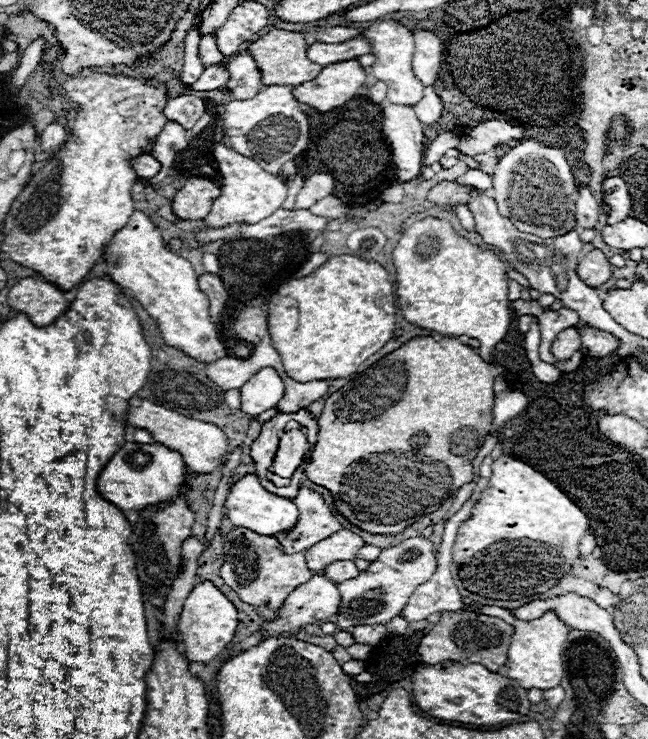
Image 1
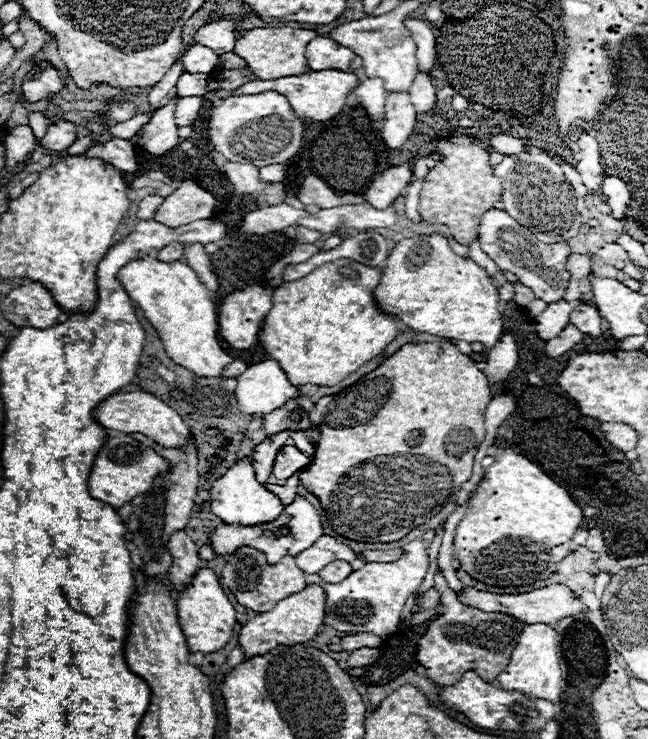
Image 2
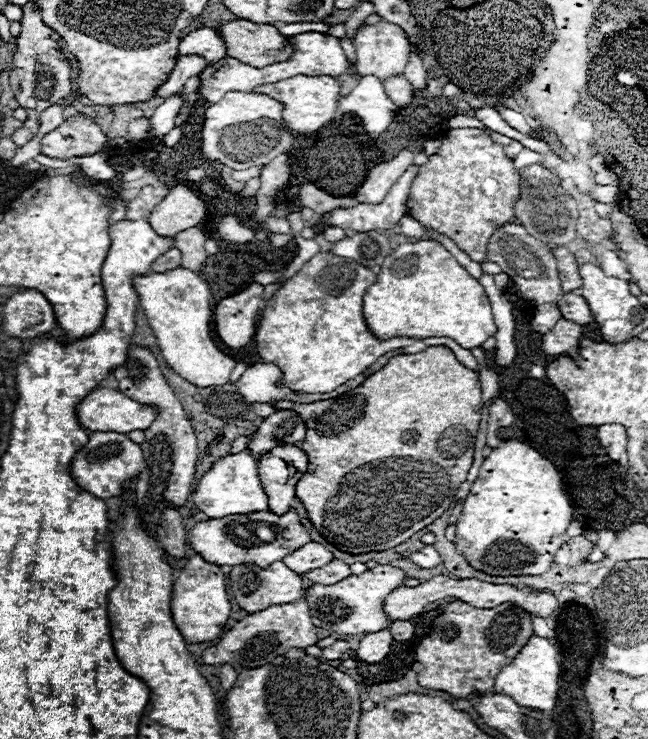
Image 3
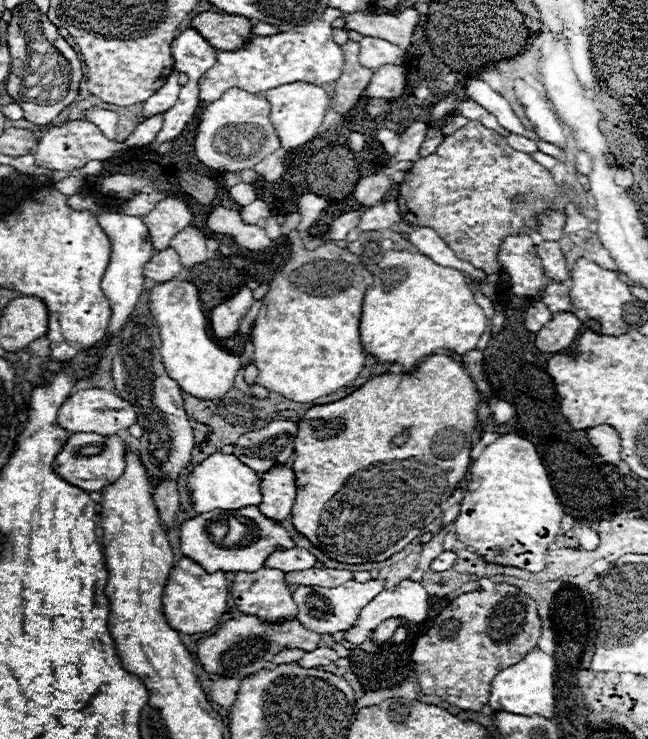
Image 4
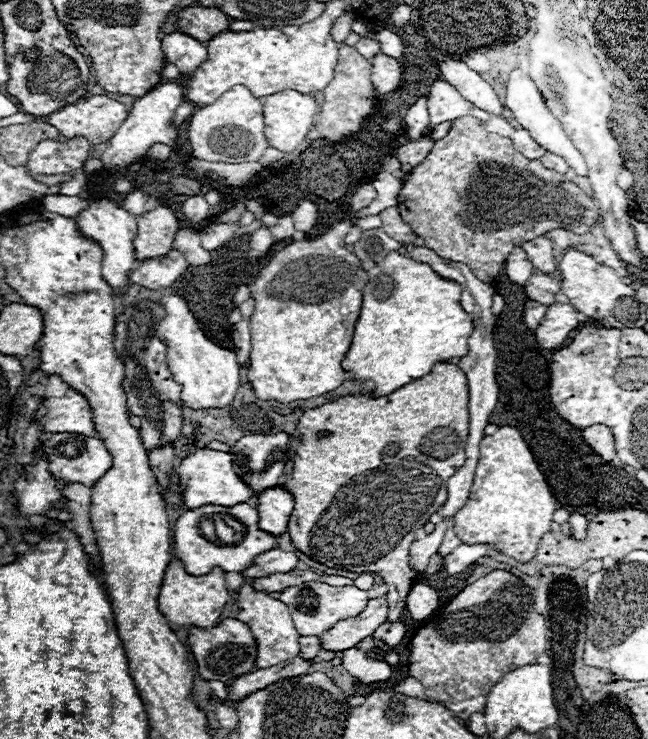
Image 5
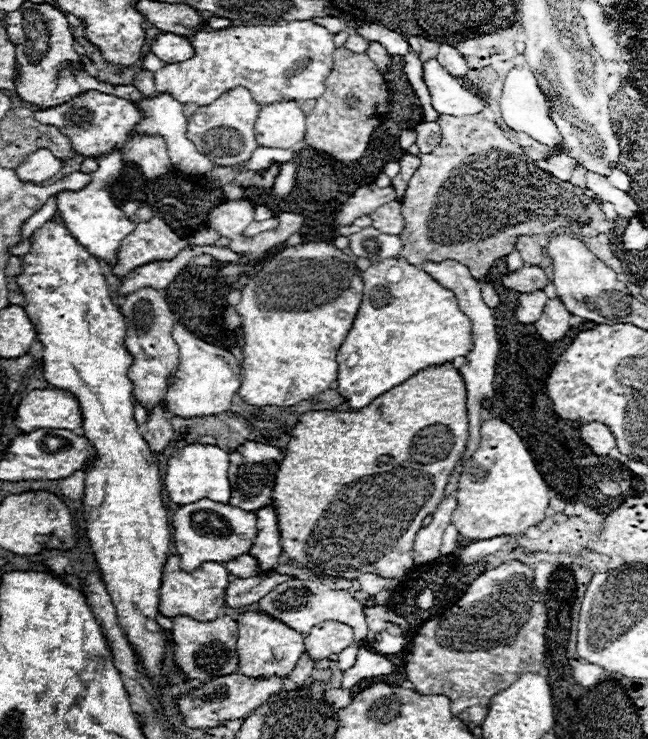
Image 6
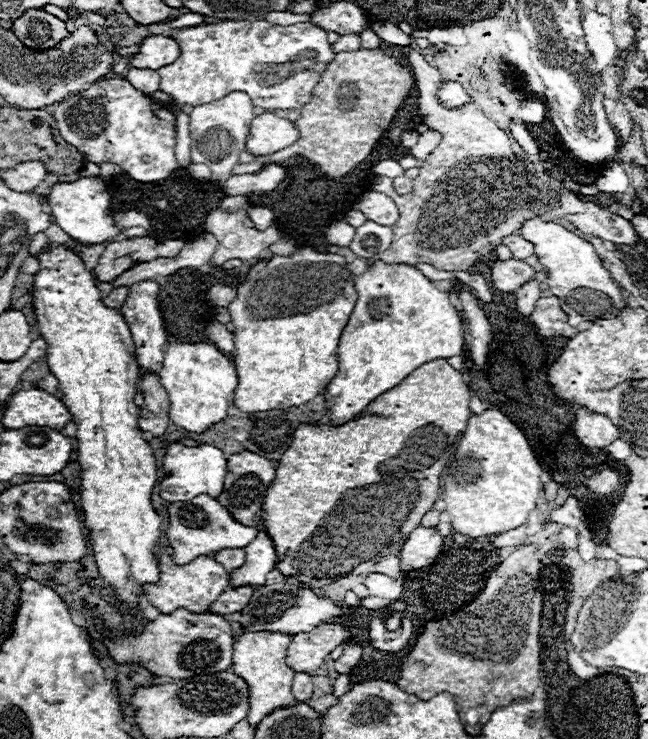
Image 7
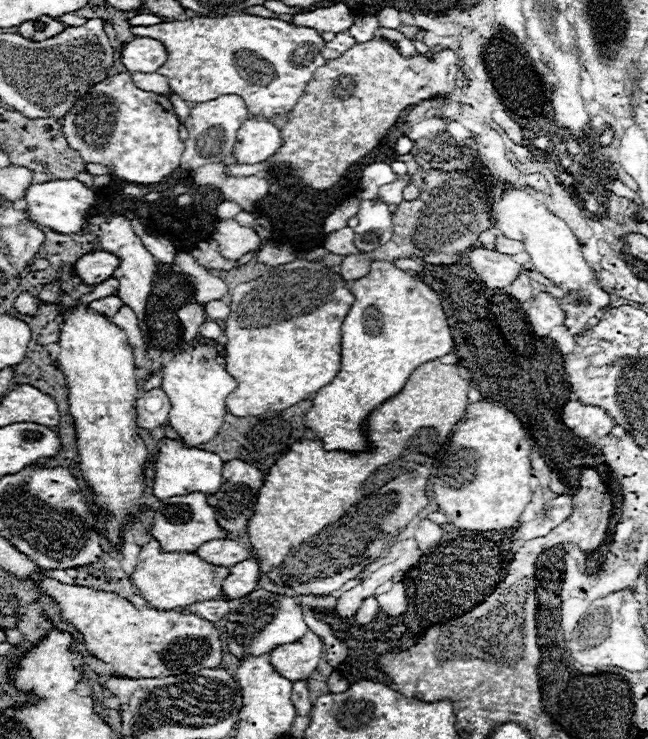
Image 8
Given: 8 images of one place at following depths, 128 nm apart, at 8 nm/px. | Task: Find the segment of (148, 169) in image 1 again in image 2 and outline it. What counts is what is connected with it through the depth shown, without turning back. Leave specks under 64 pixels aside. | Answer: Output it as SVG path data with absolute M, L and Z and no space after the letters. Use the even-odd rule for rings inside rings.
M114 138L106 144L90 148L88 156L100 156L100 158L108 160L110 164L114 164L122 172L138 172L140 170L132 142L122 140L122 138Z

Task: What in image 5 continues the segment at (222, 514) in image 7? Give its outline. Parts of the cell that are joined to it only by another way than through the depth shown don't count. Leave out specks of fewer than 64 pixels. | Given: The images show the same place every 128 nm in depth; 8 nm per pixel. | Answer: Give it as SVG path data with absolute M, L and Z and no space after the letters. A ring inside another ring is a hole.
M236 504L232 508L218 508L218 506L204 506L204 508L196 508L196 510L188 510L184 512L176 526L174 526L174 550L176 550L176 558L180 558L184 562L184 568L190 574L208 574L214 566L220 566L224 572L242 572L244 568L252 566L252 560L262 554L268 552L272 548L278 548L278 536L272 536L264 530L258 528L258 510L250 504ZM206 514L230 514L234 520L242 522L246 526L246 536L242 542L232 544L232 546L216 546L214 542L206 540L204 534L200 532L200 520Z

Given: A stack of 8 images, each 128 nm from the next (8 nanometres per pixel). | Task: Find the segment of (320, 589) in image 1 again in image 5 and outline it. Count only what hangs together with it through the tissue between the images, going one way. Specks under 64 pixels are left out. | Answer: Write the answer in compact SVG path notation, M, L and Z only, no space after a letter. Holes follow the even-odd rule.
M226 618L212 630L202 630L202 628L192 626L188 634L188 644L190 644L192 654L196 656L198 672L204 680L228 682L256 668L256 640L254 640L250 626L240 620ZM300 636L300 654L304 658L314 658L320 652L320 638L318 636Z

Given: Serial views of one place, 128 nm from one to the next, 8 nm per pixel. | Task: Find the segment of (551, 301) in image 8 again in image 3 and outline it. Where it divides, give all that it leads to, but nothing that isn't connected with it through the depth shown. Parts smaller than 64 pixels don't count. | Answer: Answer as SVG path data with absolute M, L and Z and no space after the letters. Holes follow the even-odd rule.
M560 318L556 328L542 336L542 350L548 356L570 354L572 358L576 358L578 356L578 348L576 346L578 346L580 338L582 338L582 326Z

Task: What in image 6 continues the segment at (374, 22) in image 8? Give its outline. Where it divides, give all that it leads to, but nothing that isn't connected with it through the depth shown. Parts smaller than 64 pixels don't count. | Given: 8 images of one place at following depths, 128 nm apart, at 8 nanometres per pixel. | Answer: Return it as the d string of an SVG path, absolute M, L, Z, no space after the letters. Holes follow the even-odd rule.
M370 42L370 46L368 46L368 56L374 60L376 68L378 68L384 76L390 72L392 58L390 58L390 54L388 54L388 52L378 44L378 42Z

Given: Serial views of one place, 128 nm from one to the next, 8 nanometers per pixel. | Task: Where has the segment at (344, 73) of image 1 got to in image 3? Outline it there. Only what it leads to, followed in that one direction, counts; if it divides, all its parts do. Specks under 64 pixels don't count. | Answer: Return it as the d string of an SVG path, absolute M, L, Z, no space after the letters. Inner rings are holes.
M300 74L300 76L284 78L276 84L262 84L260 88L256 88L256 92L268 94L274 100L284 104L282 118L286 120L286 126L294 134L310 134L334 118L338 100L340 100L340 82L332 76L302 76ZM180 92L180 94L174 94L174 96L166 98L166 100L156 108L156 112L154 112L152 118L150 118L150 124L152 124L150 136L160 138L160 136L168 134L168 132L174 128L174 118L176 118L180 106L182 106L182 100L184 100L184 94Z

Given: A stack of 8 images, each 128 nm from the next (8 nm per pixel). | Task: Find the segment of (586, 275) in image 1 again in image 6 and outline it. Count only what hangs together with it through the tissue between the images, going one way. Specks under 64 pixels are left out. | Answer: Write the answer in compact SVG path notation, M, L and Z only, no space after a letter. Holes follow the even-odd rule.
M520 236L516 242L516 250L522 254L522 260L526 264L536 264L540 266L542 260L546 258L544 248L538 242L538 236Z

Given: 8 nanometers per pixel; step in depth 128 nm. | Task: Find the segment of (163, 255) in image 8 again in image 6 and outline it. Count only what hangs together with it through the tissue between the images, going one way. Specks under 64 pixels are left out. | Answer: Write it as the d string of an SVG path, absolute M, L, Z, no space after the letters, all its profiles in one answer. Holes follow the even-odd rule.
M110 152L102 158L98 158L98 170L92 174L92 182L80 190L80 192L58 192L58 212L68 226L68 232L94 256L102 258L104 262L116 262L118 250L122 240L136 228L132 220L126 218L126 214L112 202L112 196L108 192L110 184L120 176L120 170L124 166L122 152Z

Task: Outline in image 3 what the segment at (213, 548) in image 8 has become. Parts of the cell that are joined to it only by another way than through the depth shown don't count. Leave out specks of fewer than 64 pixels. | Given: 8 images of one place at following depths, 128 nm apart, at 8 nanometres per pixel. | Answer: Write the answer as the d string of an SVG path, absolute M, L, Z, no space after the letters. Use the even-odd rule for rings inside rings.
M308 542L306 546L288 554L282 562L288 568L292 568L294 572L304 574L304 572L316 570L316 568L322 568L324 564L328 564L332 560L334 560L334 554L326 546L322 546L320 542Z

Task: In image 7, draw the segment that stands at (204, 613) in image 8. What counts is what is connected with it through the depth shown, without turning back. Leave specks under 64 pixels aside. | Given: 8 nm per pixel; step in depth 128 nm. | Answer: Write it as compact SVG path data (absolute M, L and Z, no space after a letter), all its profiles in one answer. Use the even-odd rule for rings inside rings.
M240 586L240 588L228 588L226 592L220 594L220 598L208 608L208 612L212 614L232 614L232 612L240 612L240 608L248 606L248 600L252 598L254 588L252 586Z

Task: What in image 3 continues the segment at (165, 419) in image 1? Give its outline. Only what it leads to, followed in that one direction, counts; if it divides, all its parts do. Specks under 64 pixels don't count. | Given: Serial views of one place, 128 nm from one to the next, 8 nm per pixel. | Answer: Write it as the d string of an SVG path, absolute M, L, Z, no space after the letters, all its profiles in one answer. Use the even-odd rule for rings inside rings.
M112 388L94 390L90 396L84 398L84 402L78 406L76 412L78 412L80 424L84 424L86 430L90 430L90 432L120 432L120 434L128 434L132 430L146 430L158 416L156 406L138 404L136 400L122 394L120 390L112 390Z

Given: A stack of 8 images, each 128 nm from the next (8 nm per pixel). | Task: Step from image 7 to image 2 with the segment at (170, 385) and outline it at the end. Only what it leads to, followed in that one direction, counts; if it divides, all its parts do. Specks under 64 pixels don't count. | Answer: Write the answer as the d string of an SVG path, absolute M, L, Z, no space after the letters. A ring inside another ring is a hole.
M142 256L122 266L116 278L120 280L128 296L142 308L148 322L158 330L166 354L176 364L190 368L192 372L196 372L196 376L210 378L220 376L222 368L234 360L220 348L218 342L216 304L188 264L180 260L160 262L154 256Z

